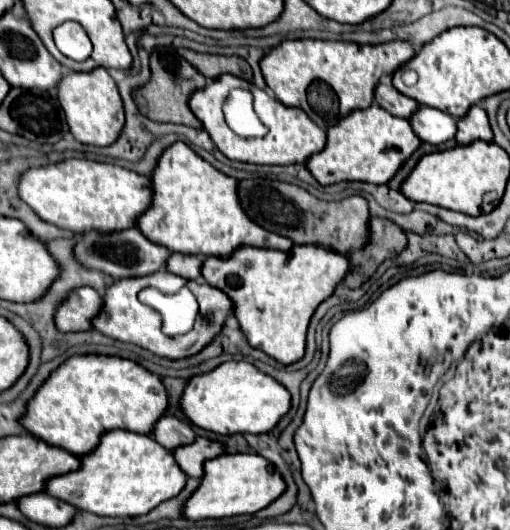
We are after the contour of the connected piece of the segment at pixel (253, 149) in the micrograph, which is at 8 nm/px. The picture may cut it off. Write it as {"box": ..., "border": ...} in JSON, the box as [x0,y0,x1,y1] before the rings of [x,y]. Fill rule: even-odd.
{"box":[188,75,326,165],"border":[[[220,75],[220,79],[210,81],[206,87],[200,91],[194,91],[188,101],[192,113],[200,119],[202,127],[210,135],[212,143],[228,157],[234,161],[244,161],[244,163],[256,163],[256,165],[290,165],[290,163],[306,163],[306,159],[318,151],[324,149],[326,143],[326,131],[320,129],[302,109],[298,107],[286,107],[282,105],[276,97],[268,95],[266,91],[258,89],[254,83],[244,81],[234,75]],[[230,89],[248,89],[254,95],[254,105],[258,117],[268,125],[268,135],[262,139],[242,139],[230,131],[230,127],[224,121],[222,115],[222,103],[228,95]]]}

